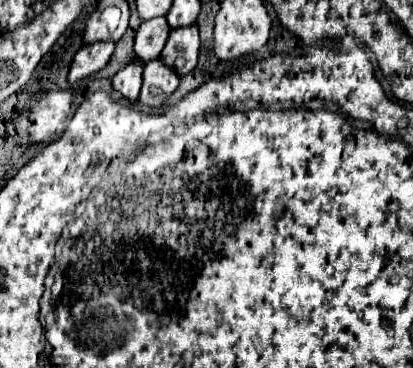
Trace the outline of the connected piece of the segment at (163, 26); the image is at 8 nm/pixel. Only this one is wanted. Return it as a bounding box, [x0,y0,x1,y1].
[134,18,170,62]

